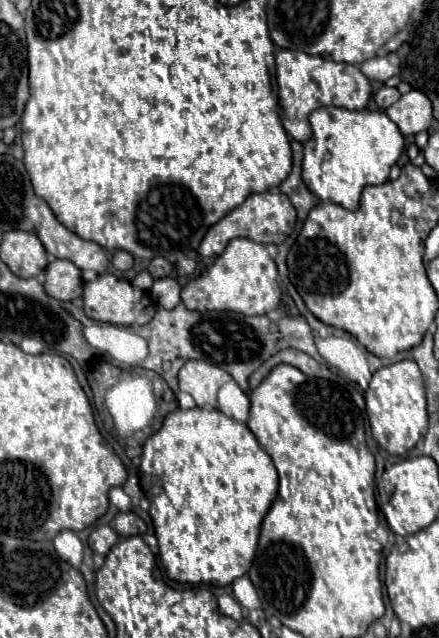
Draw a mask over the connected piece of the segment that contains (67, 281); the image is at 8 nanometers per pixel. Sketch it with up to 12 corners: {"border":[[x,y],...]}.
{"border":[[52,260],[44,288],[58,300],[82,296],[82,272]]}

